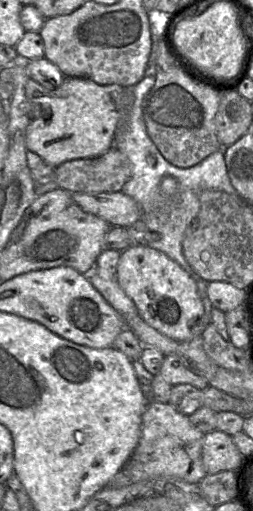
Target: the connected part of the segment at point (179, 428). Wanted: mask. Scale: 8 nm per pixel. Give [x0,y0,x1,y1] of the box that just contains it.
[107,402,206,487]

